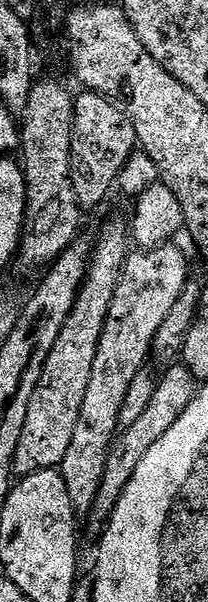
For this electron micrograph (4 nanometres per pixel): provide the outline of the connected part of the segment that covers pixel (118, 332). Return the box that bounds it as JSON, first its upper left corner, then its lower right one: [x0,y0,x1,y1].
[58,244,190,515]

